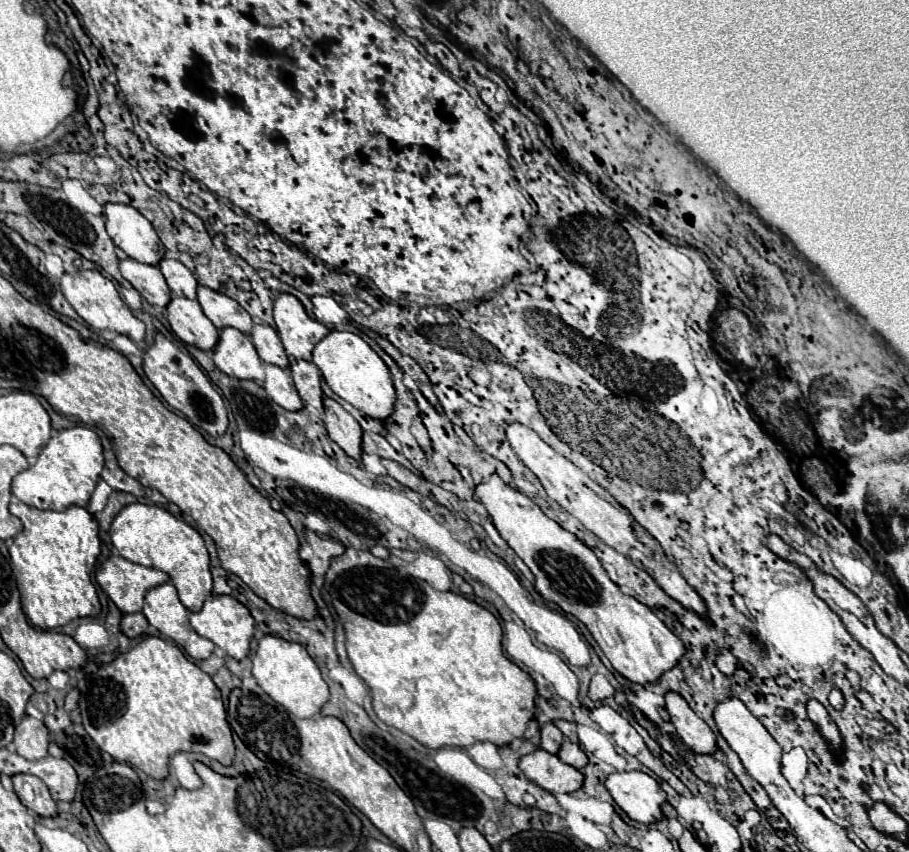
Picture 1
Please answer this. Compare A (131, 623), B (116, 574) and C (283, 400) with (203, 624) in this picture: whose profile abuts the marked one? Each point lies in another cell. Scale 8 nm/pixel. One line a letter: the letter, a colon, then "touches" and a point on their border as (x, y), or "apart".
A: apart
B: apart
C: apart

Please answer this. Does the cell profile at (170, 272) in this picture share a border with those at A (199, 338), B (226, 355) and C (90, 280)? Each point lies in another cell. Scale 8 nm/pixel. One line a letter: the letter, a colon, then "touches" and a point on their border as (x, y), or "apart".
A: touches (184, 297)
B: apart
C: apart

